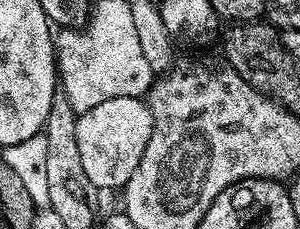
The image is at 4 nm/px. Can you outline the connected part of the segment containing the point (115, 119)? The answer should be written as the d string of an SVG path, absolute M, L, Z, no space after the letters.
M113 97L109 101L101 101L97 109L89 109L89 113L78 116L77 150L81 157L82 168L91 185L95 189L126 187L129 177L133 177L145 153L145 147L149 145L151 131L154 128L151 108L142 98Z

